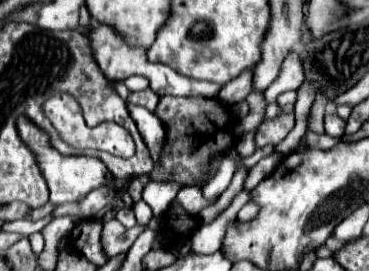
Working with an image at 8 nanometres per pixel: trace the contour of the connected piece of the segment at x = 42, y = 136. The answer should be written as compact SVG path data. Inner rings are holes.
M19 118L17 122L17 128L19 128L19 134L21 138L33 148L33 152L37 154L37 162L39 162L39 168L49 184L49 190L51 190L51 202L53 204L63 204L63 202L77 202L79 198L87 196L91 190L99 188L101 184L113 180L113 174L109 174L107 166L103 166L101 160L97 158L87 158L87 156L61 156L57 150L53 150L49 146L49 136L39 130L33 122L29 122L27 118Z

